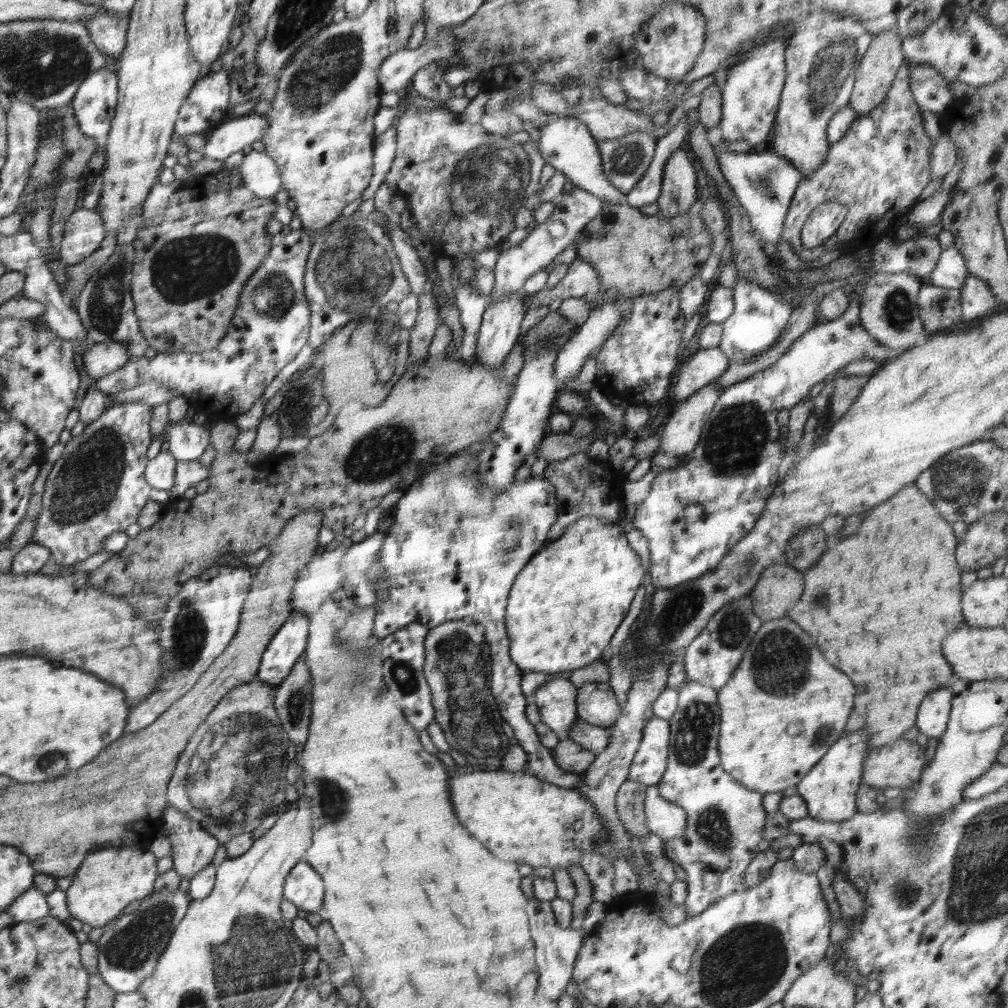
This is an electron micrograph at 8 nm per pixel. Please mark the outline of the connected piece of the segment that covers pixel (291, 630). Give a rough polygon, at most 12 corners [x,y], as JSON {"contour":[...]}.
{"contour":[[289,615],[256,676],[274,690],[306,650],[310,616]]}

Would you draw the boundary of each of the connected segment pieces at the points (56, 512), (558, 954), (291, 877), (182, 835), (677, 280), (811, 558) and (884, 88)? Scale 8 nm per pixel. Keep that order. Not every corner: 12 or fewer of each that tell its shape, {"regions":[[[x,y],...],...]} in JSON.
{"regions":[[[147,403],[108,406],[46,482],[32,542],[62,566],[148,502]],[[551,901],[526,902],[538,990],[558,1004],[583,935],[606,918],[587,908],[582,928],[557,925]],[[303,859],[284,881],[283,900],[322,912],[322,877]],[[170,802],[164,833],[173,869],[190,880],[220,842]],[[604,203],[576,236],[604,303],[676,286],[713,248],[700,217]],[[820,526],[796,532],[786,548],[787,564],[804,573],[826,552]],[[892,29],[876,35],[856,69],[849,108],[869,114],[905,58]]]}

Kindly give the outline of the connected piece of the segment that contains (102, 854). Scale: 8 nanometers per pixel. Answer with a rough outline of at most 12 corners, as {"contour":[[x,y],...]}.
{"contour":[[92,854],[65,891],[74,919],[104,928],[155,889],[157,858]]}

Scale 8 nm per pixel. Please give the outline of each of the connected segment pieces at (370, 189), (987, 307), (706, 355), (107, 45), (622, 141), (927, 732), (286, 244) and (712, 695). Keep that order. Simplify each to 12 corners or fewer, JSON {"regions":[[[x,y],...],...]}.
{"regions":[[[396,124],[376,137],[373,176],[360,200],[373,198],[396,155]],[[968,276],[961,288],[961,322],[997,306],[991,288]],[[720,347],[699,348],[672,383],[672,398],[686,400],[727,372]],[[101,15],[81,21],[102,55],[126,49],[129,18]],[[634,132],[599,143],[608,182],[624,194],[648,170],[656,141]],[[948,688],[922,700],[915,724],[939,741],[952,706]],[[286,232],[248,278],[226,336],[94,383],[146,382],[232,423],[302,350],[312,242]],[[680,684],[660,797],[687,917],[743,889],[763,794],[721,765],[717,690]]]}

